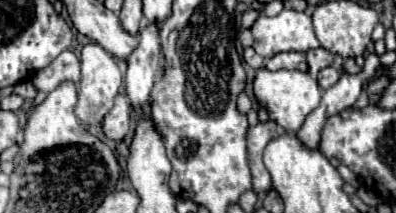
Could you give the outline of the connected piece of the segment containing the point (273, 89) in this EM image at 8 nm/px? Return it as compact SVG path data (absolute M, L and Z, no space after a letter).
M265 67L257 71L255 77L255 97L261 107L267 109L269 117L275 119L285 131L299 131L305 123L307 115L315 111L321 103L321 87L315 77L311 77L307 71L267 71Z

